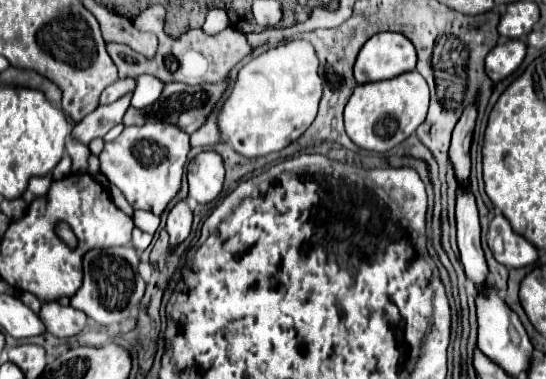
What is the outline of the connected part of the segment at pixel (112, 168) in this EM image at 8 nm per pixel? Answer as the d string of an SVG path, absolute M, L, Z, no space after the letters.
M148 123L144 127L124 127L118 139L106 143L100 153L100 171L116 185L134 209L160 215L180 189L188 155L188 135L170 123Z

